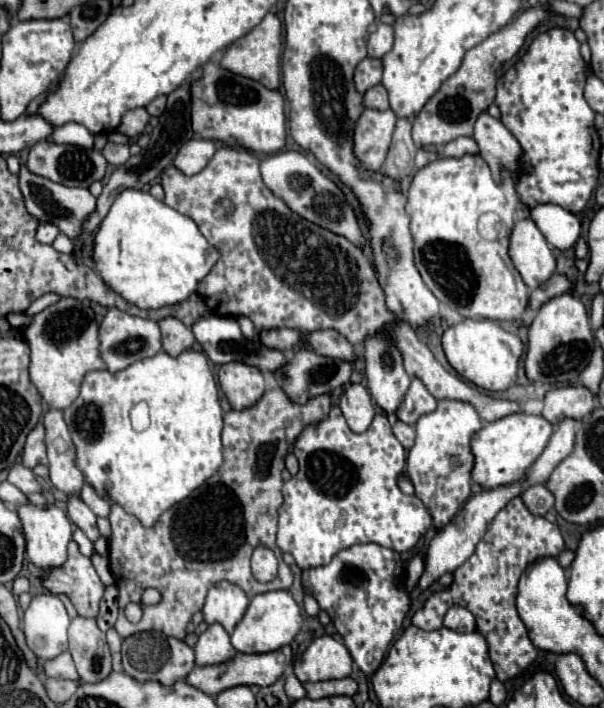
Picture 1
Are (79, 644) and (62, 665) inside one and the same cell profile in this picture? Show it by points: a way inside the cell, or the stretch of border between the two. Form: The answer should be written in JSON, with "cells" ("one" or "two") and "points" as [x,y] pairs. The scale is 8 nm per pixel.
{"cells":"two","points":[[69,650],[69,652],[72,654],[72,659],[76,664],[78,673],[82,678],[82,682]]}

